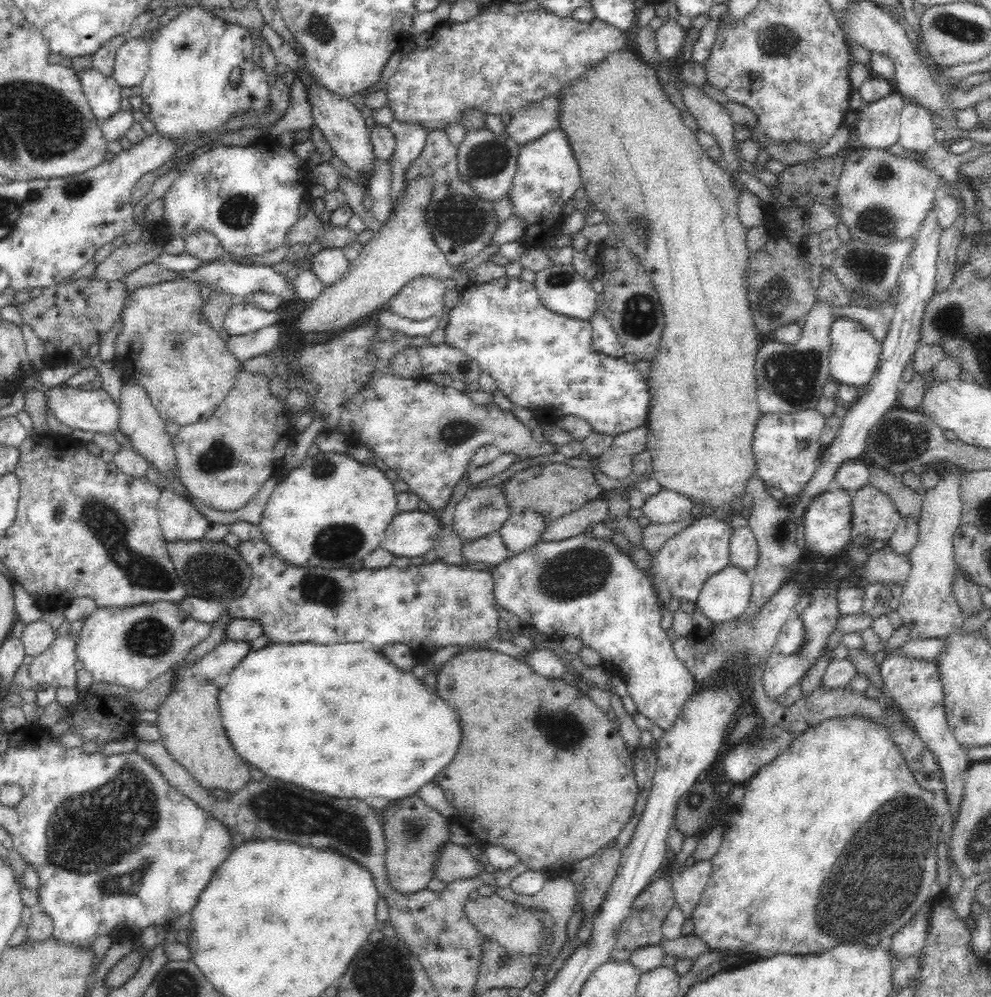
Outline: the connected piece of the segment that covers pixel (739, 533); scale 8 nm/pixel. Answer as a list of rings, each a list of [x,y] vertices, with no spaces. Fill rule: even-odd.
[[[750,525],[733,529],[730,539],[730,565],[752,572],[758,562],[758,541]]]

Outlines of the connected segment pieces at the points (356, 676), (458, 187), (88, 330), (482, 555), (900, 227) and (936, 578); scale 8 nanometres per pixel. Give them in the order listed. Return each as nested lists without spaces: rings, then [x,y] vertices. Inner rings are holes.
[[[270,642],[265,647],[248,652],[232,669],[226,686],[220,687],[218,692],[218,706],[226,735],[240,759],[264,772],[265,776],[278,778],[284,782],[294,782],[302,788],[324,792],[336,798],[366,799],[368,796],[383,796],[388,801],[396,801],[409,797],[452,762],[462,742],[462,724],[450,703],[442,699],[436,691],[428,690],[424,681],[415,677],[412,671],[396,667],[382,651],[378,651],[370,643],[343,642],[334,643],[334,646],[330,644],[322,646],[314,642]]]
[[[443,130],[430,131],[420,156],[406,168],[404,172],[404,185],[418,175],[432,177],[434,194],[426,208],[428,227],[438,248],[446,255],[448,262],[460,265],[471,260],[484,247],[488,246],[495,230],[500,224],[496,222],[492,200],[480,198],[470,183],[458,174],[457,146],[453,146]]]
[[[86,276],[44,287],[38,297],[16,305],[23,321],[44,343],[46,367],[56,368],[88,358],[90,345],[99,344],[100,336],[109,332],[120,318],[128,293],[122,279],[108,281]]]
[[[499,531],[472,539],[472,542],[465,542],[462,546],[462,557],[464,557],[464,561],[471,565],[478,562],[497,565],[511,556],[512,554],[508,553],[506,543],[504,543]]]
[[[852,147],[845,156],[845,165],[837,186],[836,200],[840,204],[839,216],[848,227],[852,239],[880,245],[898,242],[914,237],[921,222],[926,219],[928,211],[933,208],[934,191],[941,185],[940,176],[934,169],[928,169],[920,161],[891,154],[886,149]]]
[[[948,470],[938,472],[940,480],[934,488],[928,488],[923,498],[922,512],[919,518],[918,542],[909,552],[910,572],[900,604],[896,608],[900,622],[910,628],[914,638],[941,638],[950,631],[962,627],[965,619],[952,590],[952,581],[956,572],[953,538],[961,525],[961,472]]]

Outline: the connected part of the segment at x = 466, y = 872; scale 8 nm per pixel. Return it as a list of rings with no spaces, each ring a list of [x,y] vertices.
[[[449,843],[436,860],[435,876],[446,883],[459,879],[475,878],[485,871],[485,865],[469,854],[469,850]]]

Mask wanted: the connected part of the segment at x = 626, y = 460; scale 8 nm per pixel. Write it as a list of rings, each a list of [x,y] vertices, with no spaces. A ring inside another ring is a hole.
[[[647,425],[615,435],[611,445],[598,458],[598,471],[610,478],[624,478],[632,475],[634,456],[646,449]]]

